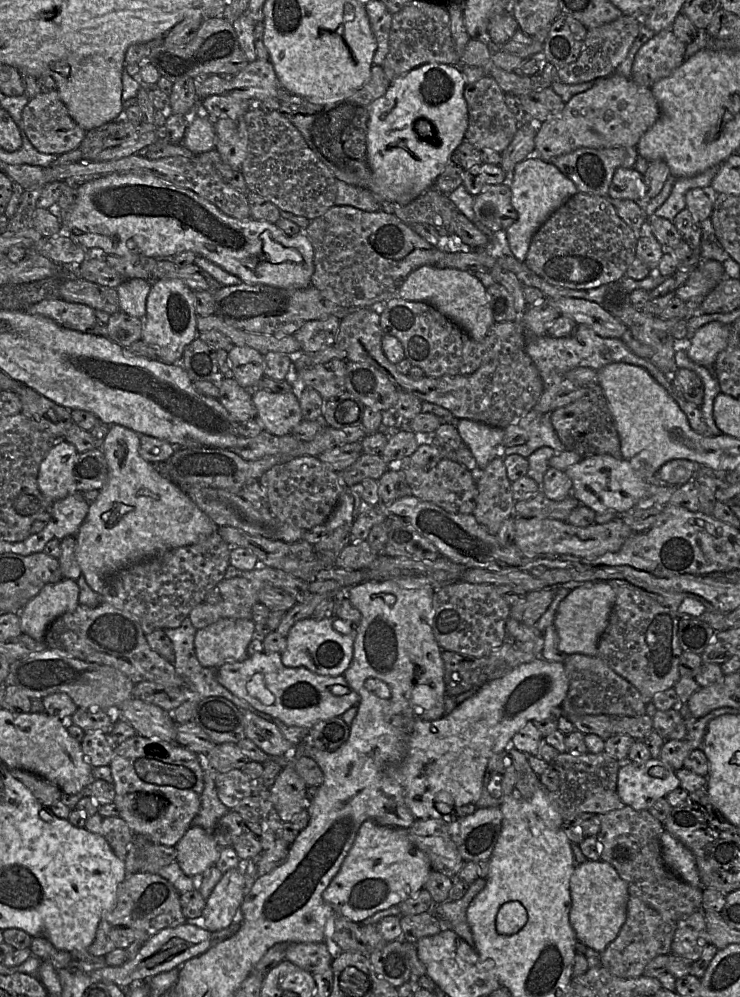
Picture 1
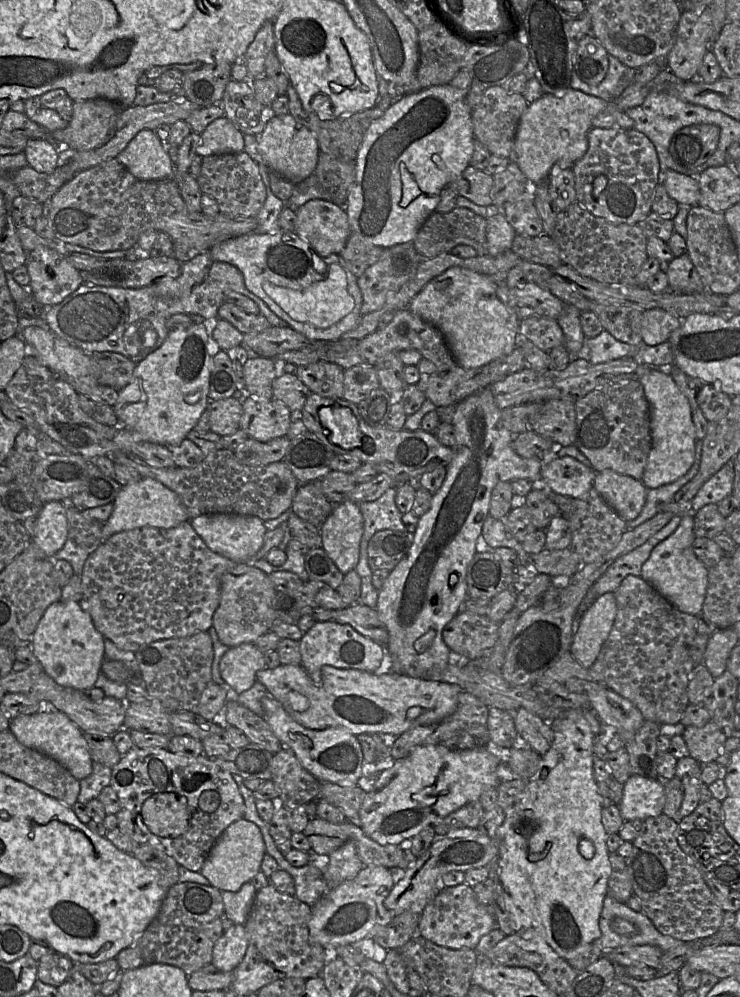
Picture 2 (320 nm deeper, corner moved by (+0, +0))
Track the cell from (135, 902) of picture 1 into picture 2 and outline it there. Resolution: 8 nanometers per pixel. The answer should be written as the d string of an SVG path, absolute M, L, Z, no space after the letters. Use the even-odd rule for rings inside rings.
M177 882L164 896L160 909L143 933L116 956L119 968L127 971L152 963L177 966L187 976L212 962L212 950L224 933L221 891L211 885Z

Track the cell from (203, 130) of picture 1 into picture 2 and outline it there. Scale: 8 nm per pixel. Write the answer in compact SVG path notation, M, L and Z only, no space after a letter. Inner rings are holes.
M226 117L212 121L200 136L196 152L202 157L244 151L243 133Z

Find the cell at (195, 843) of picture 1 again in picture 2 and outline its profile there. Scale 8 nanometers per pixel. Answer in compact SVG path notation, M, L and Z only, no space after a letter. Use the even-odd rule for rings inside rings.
M244 818L229 825L212 847L200 873L207 878L209 885L220 891L238 891L246 882L250 882L261 870L266 854L265 842L259 827Z

